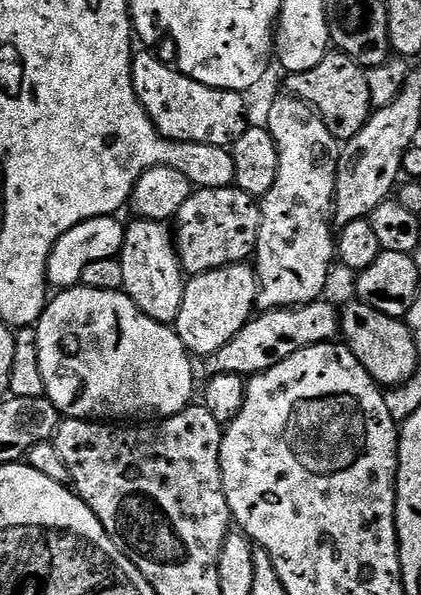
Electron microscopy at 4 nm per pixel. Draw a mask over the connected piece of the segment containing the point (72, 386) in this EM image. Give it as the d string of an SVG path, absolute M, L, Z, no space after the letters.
M76 287L73 289L65 289L59 292L56 292L54 296L48 300L47 308L43 310L43 314L39 316L36 328L37 335L37 351L40 355L40 369L41 375L44 377L44 394L53 404L57 407L57 411L64 418L68 417L78 417L80 419L127 419L123 417L143 417L139 419L162 419L164 417L172 417L173 415L177 415L181 410L187 408L188 405L192 404L194 395L197 393L197 385L195 389L195 369L191 366L191 361L193 362L192 354L188 353L187 348L181 343L181 339L175 333L174 328L170 325L162 325L160 321L154 321L153 319L149 319L149 315L145 315L139 308L133 303L133 299L129 296L129 294L122 291L97 291L96 289L89 289L86 287Z

